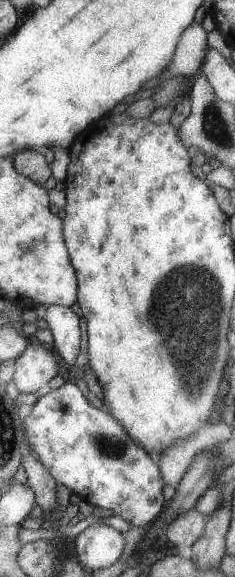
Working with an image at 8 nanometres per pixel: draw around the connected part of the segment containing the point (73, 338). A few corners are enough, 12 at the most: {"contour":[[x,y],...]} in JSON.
{"contour":[[36,306],[22,321],[47,321],[58,359],[74,365],[80,318],[70,306]]}

